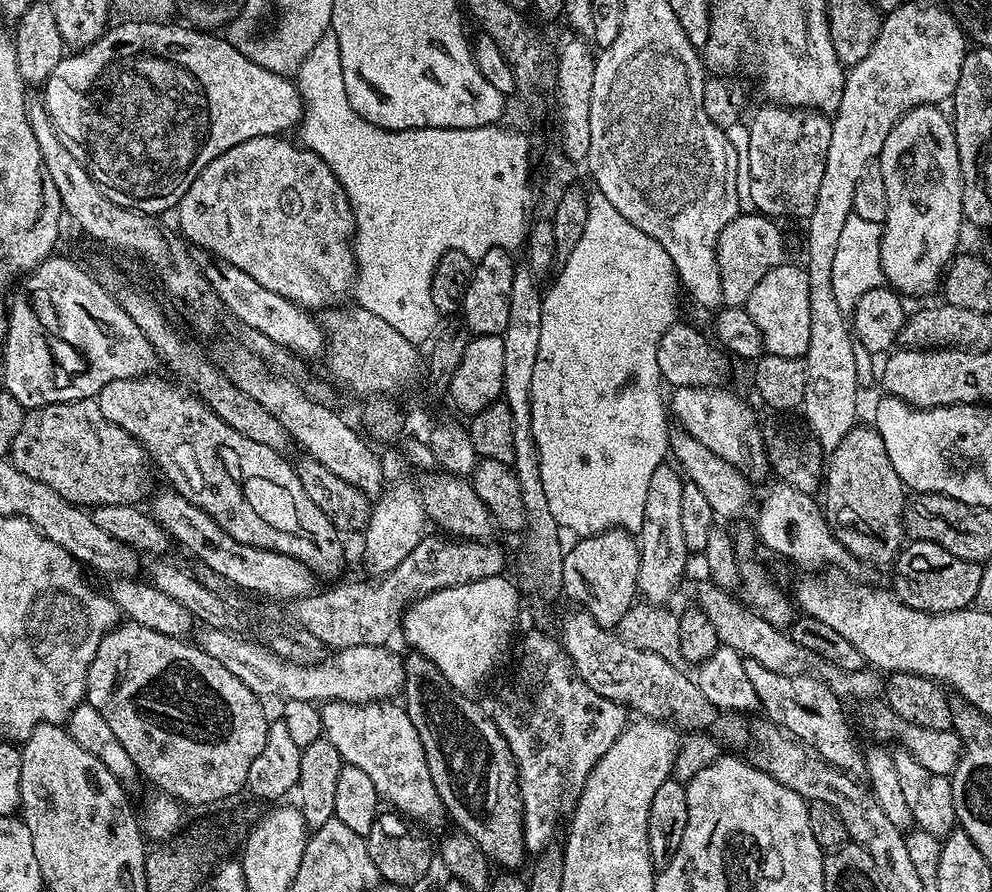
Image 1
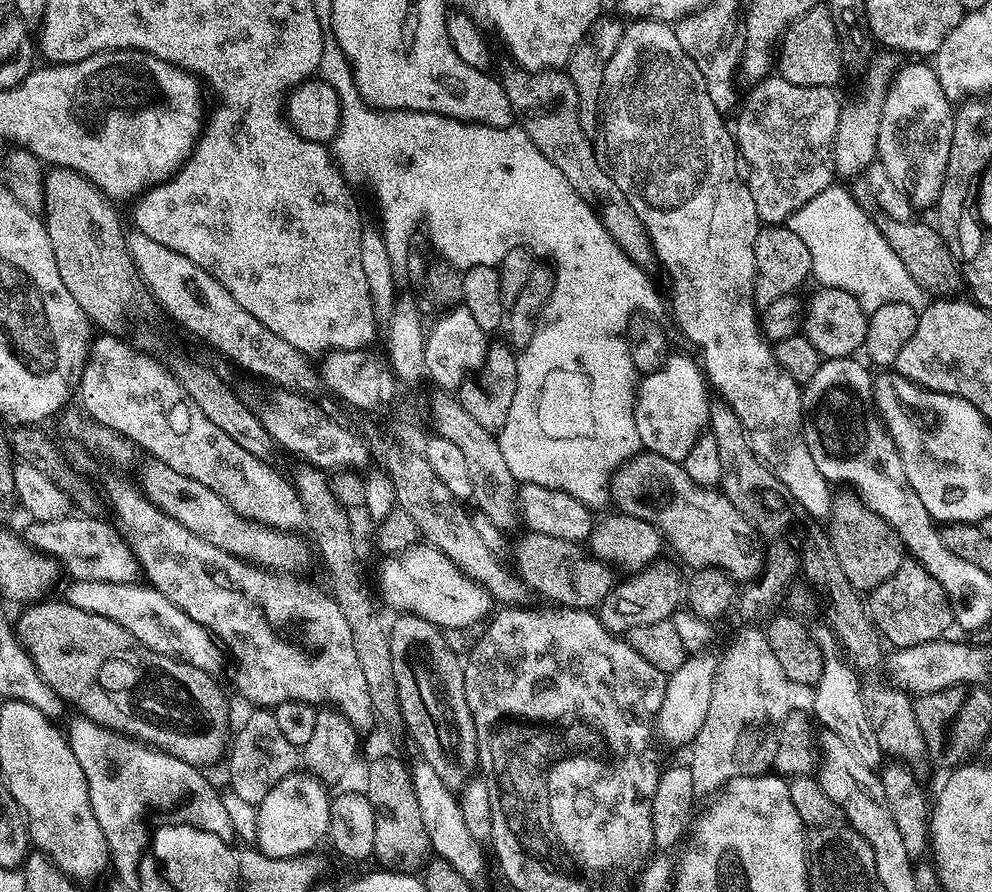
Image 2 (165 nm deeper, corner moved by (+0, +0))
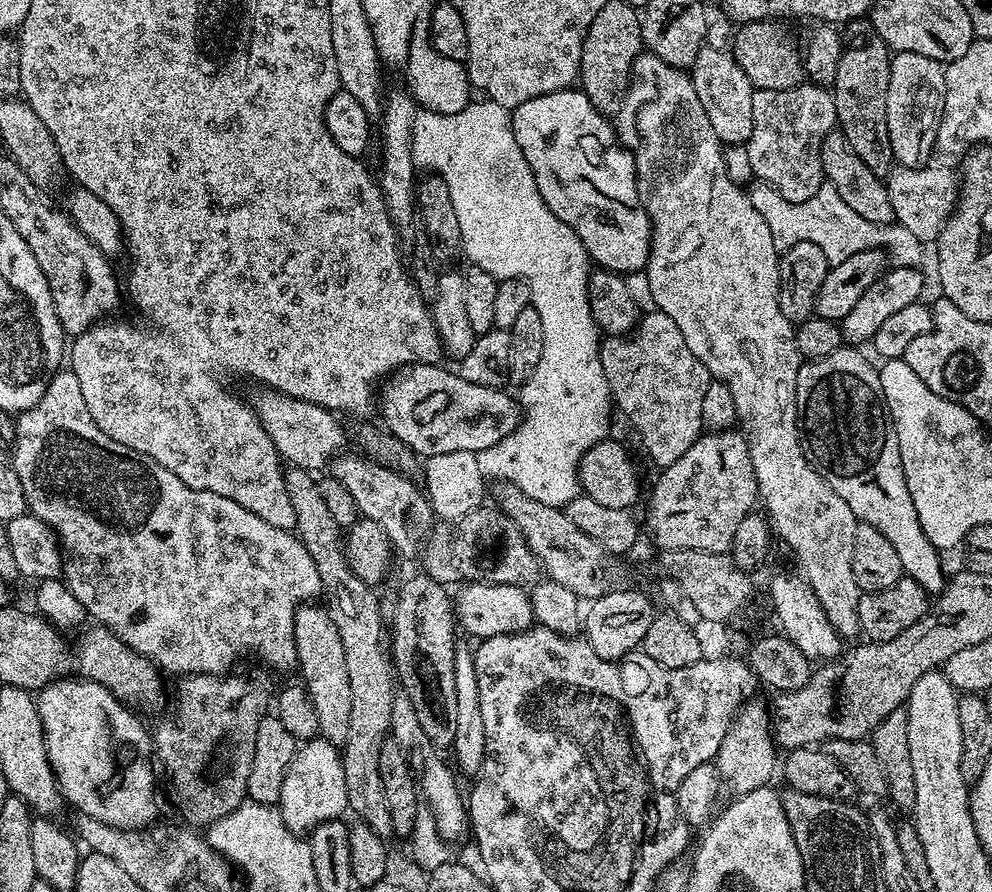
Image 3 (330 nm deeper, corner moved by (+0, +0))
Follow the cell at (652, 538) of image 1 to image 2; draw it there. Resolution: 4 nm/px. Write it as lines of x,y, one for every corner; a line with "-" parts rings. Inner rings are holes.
668,562
662,563
659,568
656,567
649,566
641,572
633,573
627,579
627,584
619,583
613,587
611,595
598,609
600,620
609,632
624,634
634,626
671,619
673,613
679,609
684,598
683,576
681,578
679,570

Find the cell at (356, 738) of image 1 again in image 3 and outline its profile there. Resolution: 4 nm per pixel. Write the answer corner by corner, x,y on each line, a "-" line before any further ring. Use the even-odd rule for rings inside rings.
61,370
53,376
46,388
46,394
32,408
19,413
15,417
16,442
10,449
10,463
18,474
20,485
24,491
24,503
27,511
36,516
56,533
63,551
66,553
62,579
68,589
82,602
85,613
92,616
101,628
108,628
130,650
145,656
152,661
161,673
180,672
190,676
219,676
227,673
235,662
236,656
260,656
264,664
277,668
280,672
288,672
297,667
296,638
294,636
294,614
300,605
312,602
321,595
318,566
314,566
314,558
306,550
299,535
295,531
287,532
278,526
270,526
270,522
262,522
258,514
250,514
238,502
230,502
230,498
222,498
222,494
214,494
206,490
194,490
186,486
166,466
154,462
149,456
130,450
130,446
122,446
122,442
114,442
110,434
102,434
98,426
90,418
90,410
86,410
86,398
82,398
82,386
78,386
78,378
71,370

